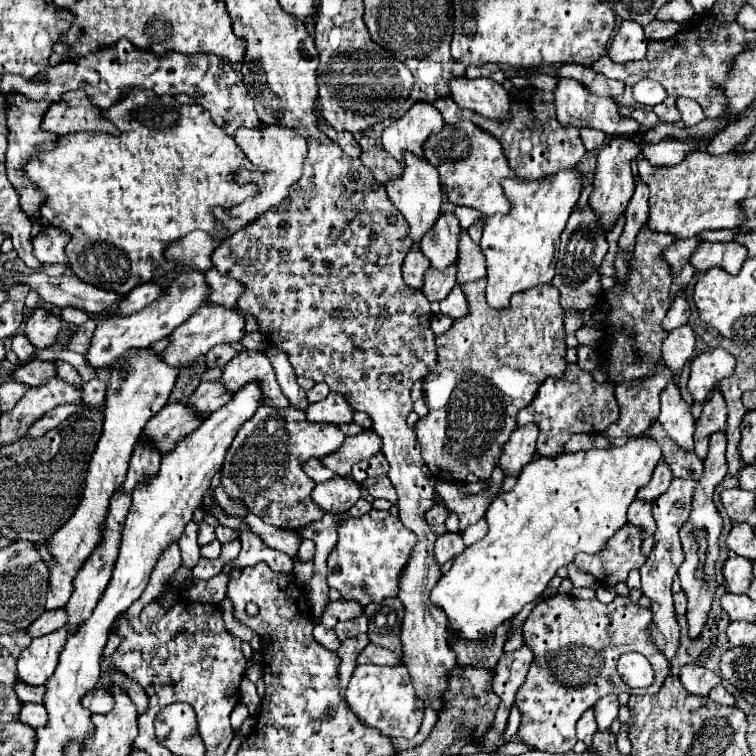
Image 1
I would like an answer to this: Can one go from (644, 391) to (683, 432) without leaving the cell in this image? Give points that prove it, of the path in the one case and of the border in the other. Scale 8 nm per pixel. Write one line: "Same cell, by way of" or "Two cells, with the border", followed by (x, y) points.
Two cells, with the border (657, 422), (657, 418), (660, 414), (660, 393), (662, 387), (664, 387), (664, 385), (667, 385), (669, 382), (674, 381)

